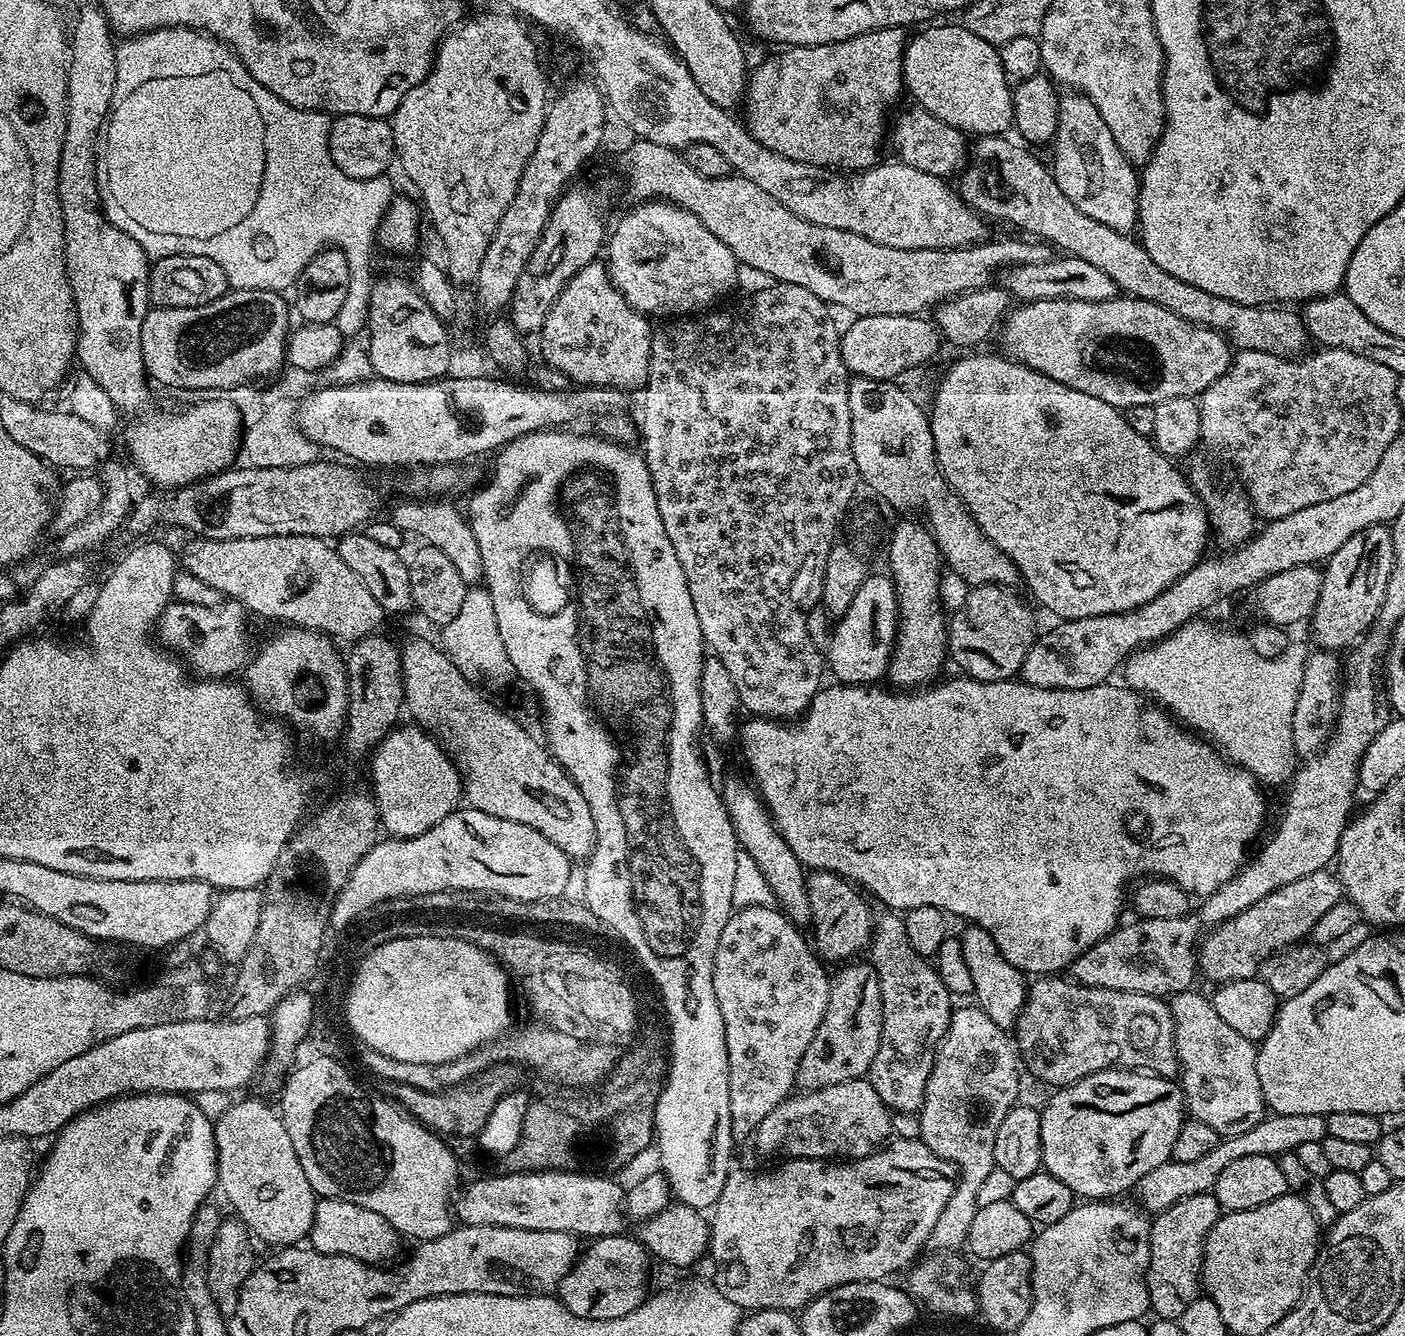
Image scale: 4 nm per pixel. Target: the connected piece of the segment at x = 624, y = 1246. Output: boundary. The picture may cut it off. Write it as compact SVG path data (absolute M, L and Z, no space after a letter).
M627 1234L618 1236L602 1236L591 1241L592 1244L583 1249L582 1255L576 1265L564 1275L558 1289L558 1299L570 1314L578 1318L591 1320L613 1320L630 1314L638 1306L642 1306L650 1295L648 1289L648 1260L650 1253L639 1239L632 1240Z

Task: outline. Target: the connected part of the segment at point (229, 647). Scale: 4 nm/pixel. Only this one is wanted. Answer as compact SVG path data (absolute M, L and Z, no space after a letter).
M225 599L217 608L174 600L164 608L157 620L156 636L163 647L181 656L195 675L224 678L246 668L252 657L248 619L250 614L247 608L236 600Z

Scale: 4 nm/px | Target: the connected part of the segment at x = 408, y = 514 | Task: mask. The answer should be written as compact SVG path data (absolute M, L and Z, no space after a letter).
M408 498L405 504L400 504L390 513L393 524L397 524L400 531L414 535L424 544L433 544L462 574L464 581L470 586L476 586L484 579L484 567L482 566L482 550L478 550L478 542L472 533L472 527L468 525L465 513L460 512L444 498Z

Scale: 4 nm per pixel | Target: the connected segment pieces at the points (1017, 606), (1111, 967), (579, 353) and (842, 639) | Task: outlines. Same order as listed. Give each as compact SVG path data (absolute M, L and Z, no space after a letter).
M977 584L967 589L964 601L948 620L948 655L951 663L961 668L965 677L973 680L1011 680L1017 675L1026 654L1037 643L1036 620L1032 612L1007 587L999 584Z
M1194 914L1176 918L1134 919L1129 928L1117 926L1106 938L1090 946L1070 965L1071 979L1078 984L1127 990L1130 994L1146 994L1161 998L1185 991L1188 979L1194 976L1198 941L1201 939L1200 920Z
M593 262L582 266L576 274L568 279L560 296L544 319L544 326L538 333L540 352L544 360L552 368L557 368L564 376L572 379L576 386L593 388L628 388L639 389L648 380L648 359L652 345L653 325L645 313L631 308L626 298L612 284L608 277L608 269L603 263Z
M869 574L862 586L858 586L858 594L854 594L854 602L850 602L850 610L835 621L836 624L836 677L841 684L862 684L872 686L879 676L888 671L888 660L892 656L892 648L896 645L896 629L900 619L900 603L896 601L896 588L892 584L891 575L876 576Z

